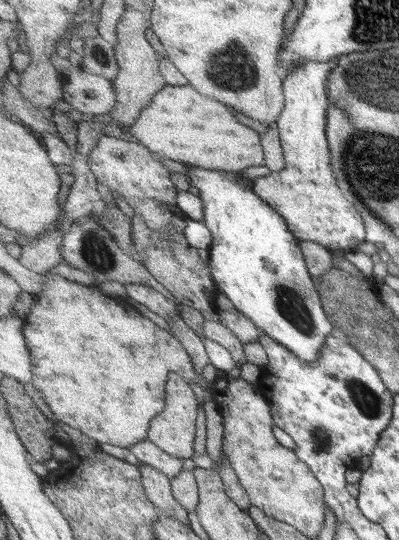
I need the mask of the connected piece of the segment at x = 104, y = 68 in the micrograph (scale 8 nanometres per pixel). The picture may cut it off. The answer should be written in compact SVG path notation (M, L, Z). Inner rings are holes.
M100 34L97 37L84 39L84 56L82 70L88 74L97 74L113 80L118 76L119 64L115 47Z

